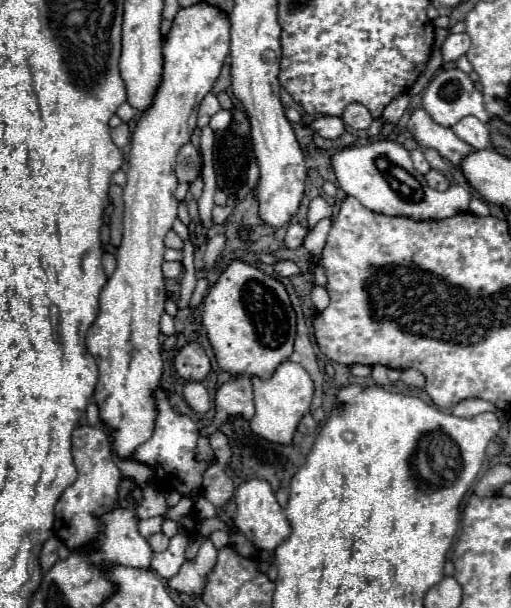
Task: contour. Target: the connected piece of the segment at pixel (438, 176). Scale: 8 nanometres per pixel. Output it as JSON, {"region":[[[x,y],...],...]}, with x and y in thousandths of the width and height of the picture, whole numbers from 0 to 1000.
{"region":[[[840,281],[840,285],[832,288],[832,294],[836,294],[836,301],[840,301],[847,311],[855,311],[855,314],[871,314],[871,311],[883,308],[883,298],[879,298],[867,285],[859,285],[859,281]]]}

